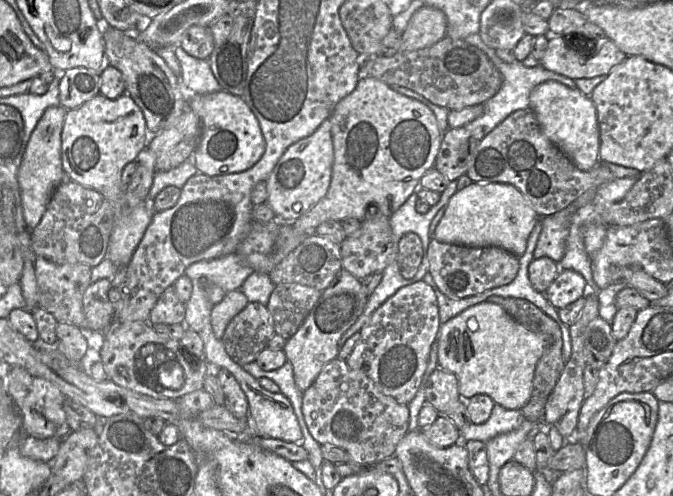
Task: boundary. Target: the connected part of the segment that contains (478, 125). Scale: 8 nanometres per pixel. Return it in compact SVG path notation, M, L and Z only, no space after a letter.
M479 33L471 34L466 37L466 42L472 44L479 49L481 49L493 62L496 68L502 75L503 82L500 90L489 100L487 100L484 105L483 114L476 118L475 120L467 123L464 127L470 133L470 135L475 138L477 141L481 141L487 134L489 134L496 126L498 126L504 119L506 119L511 113L526 109L529 107L529 96L532 89L549 80L557 81L566 85L571 89L578 89L575 80L563 76L561 74L557 74L555 72L549 71L542 67L540 63L534 67L526 67L521 62L515 61L512 63L506 63L502 61L497 55L496 50L487 46L483 40L481 39Z

